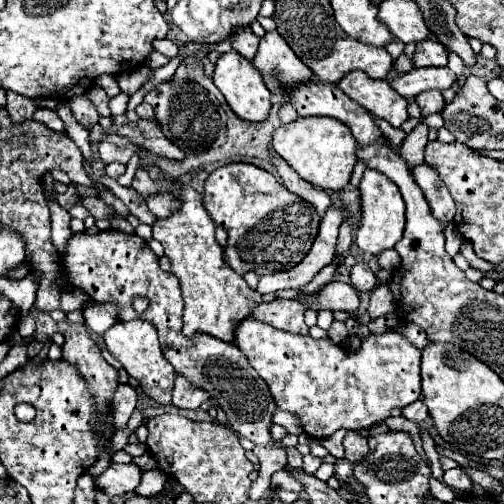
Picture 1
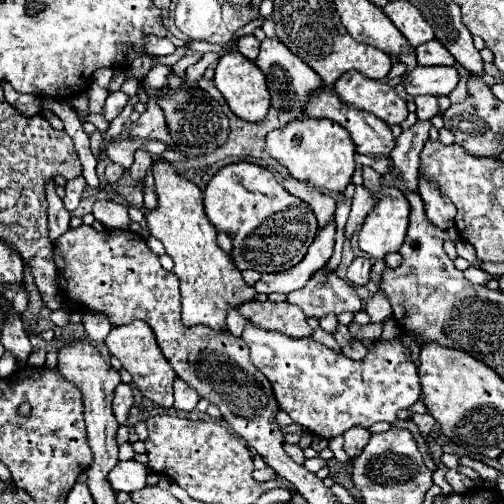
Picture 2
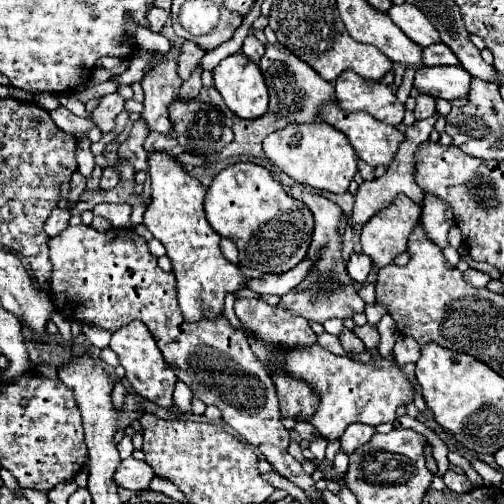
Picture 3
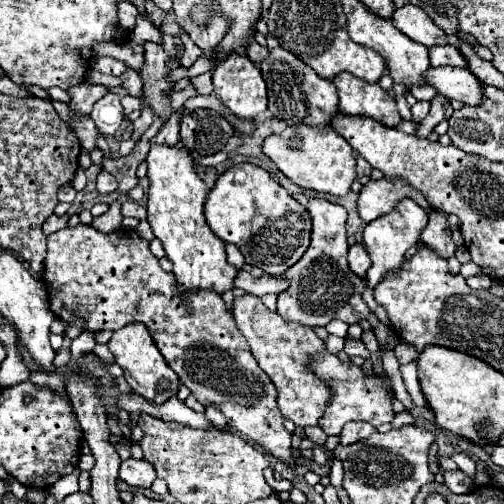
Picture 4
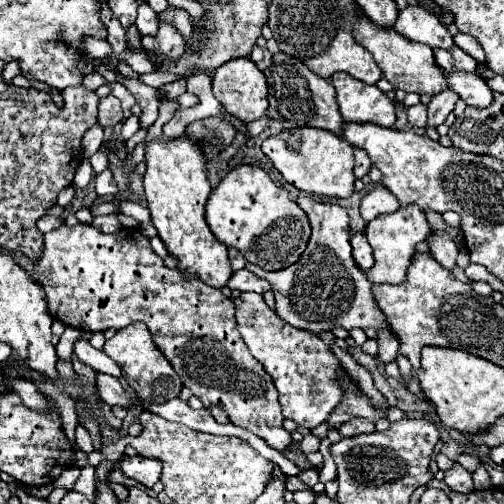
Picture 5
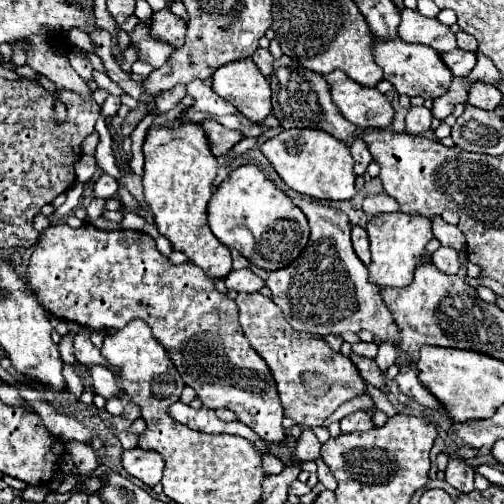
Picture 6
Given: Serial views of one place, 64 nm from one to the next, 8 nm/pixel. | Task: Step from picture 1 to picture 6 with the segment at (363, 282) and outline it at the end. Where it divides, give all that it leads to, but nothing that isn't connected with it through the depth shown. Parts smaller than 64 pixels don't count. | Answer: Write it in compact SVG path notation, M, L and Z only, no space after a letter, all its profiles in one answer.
M352 226L352 246L354 246L356 256L368 266L370 264L370 242L368 242L368 234L364 228Z

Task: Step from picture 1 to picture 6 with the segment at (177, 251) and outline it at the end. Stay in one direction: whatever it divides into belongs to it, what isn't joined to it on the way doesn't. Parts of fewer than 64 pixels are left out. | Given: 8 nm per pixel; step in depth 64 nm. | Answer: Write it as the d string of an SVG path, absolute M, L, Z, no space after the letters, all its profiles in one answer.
M186 122L174 128L154 126L144 140L144 200L150 206L154 224L166 236L174 250L186 254L210 280L222 280L232 270L230 250L212 234L206 224L206 206L212 198L212 180L216 178L216 158L210 152L208 138L200 124Z

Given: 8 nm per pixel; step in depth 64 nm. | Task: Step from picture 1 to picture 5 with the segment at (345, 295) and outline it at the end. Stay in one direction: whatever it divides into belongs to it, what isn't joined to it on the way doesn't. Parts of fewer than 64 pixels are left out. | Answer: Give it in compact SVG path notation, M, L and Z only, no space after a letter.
M300 194L296 202L308 214L312 226L308 248L304 250L300 260L280 272L266 272L254 264L246 264L246 270L272 284L272 292L276 298L276 314L290 326L310 330L314 334L330 330L334 326L344 326L346 330L390 328L384 312L376 306L376 300L372 296L372 284L352 260L346 210L338 204L322 202L312 194Z

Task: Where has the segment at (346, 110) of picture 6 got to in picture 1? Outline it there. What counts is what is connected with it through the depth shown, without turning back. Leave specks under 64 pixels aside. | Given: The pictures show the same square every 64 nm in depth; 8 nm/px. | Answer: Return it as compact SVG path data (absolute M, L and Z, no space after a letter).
M354 70L338 84L342 92L366 108L370 114L388 120L394 128L400 128L408 120L406 98L390 88L386 80L374 80L368 74Z

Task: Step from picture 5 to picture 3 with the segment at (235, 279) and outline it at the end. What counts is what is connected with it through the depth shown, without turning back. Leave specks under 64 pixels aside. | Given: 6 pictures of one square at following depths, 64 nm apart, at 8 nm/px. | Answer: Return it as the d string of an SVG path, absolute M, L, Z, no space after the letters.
M314 254L310 258L304 258L298 266L294 266L292 270L288 270L284 274L264 274L258 280L248 280L248 288L258 292L258 294L284 296L304 280L304 276L310 272L316 258L318 258L318 254Z

